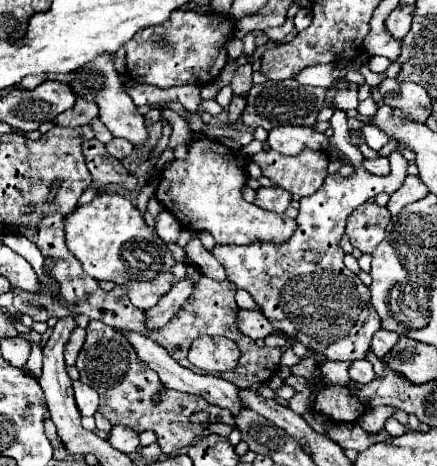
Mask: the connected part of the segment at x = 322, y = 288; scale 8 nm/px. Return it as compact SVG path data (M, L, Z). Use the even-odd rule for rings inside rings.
M334 112L330 124L334 130L330 148L354 164L354 174L348 178L330 174L318 192L300 200L298 230L290 242L282 246L254 244L246 248L216 244L212 254L224 266L228 280L252 296L270 324L306 348L322 352L328 360L354 362L364 358L370 350L370 340L374 332L380 330L380 320L374 312L374 306L370 304L370 290L344 266L340 238L344 236L346 218L356 210L356 206L364 204L380 192L394 194L402 186L408 162L402 158L400 150L395 149L388 157L392 163L388 176L368 174L362 168L362 152L356 144L350 142L346 112Z

